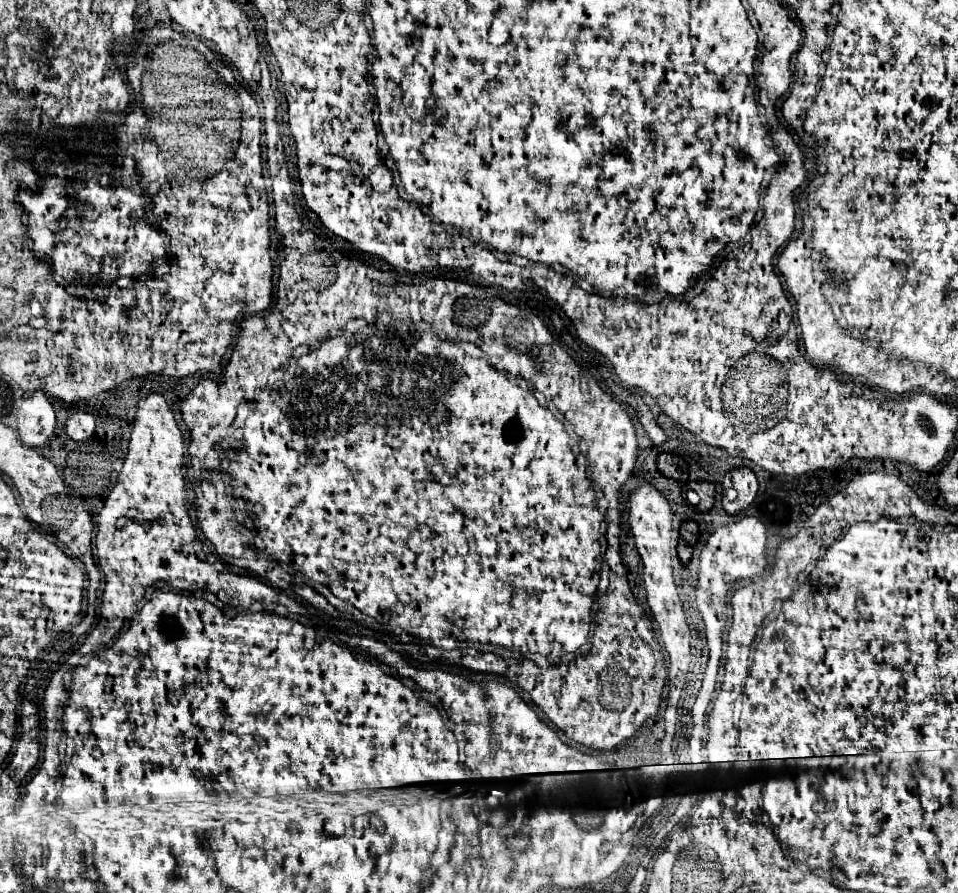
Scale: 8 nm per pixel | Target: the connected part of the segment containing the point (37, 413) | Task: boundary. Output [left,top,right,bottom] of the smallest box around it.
[19,391,55,447]

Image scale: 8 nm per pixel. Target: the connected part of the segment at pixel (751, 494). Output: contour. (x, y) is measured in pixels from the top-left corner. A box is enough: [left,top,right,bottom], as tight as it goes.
[723,467,759,515]

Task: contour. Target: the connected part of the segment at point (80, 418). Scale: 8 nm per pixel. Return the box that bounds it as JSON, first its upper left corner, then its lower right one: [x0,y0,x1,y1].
[65,411,95,441]

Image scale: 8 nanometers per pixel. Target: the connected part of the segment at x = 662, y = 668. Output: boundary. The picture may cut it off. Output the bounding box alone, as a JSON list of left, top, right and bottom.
[471,563,669,751]

